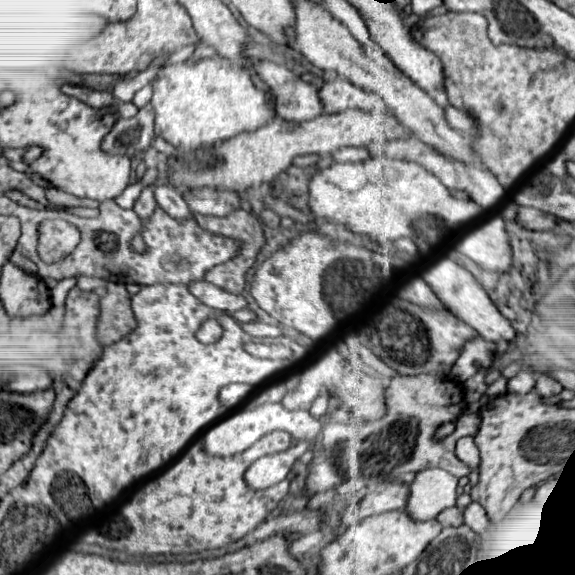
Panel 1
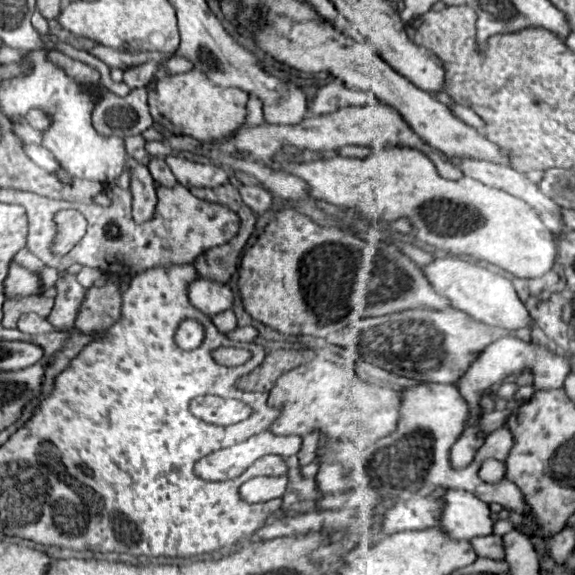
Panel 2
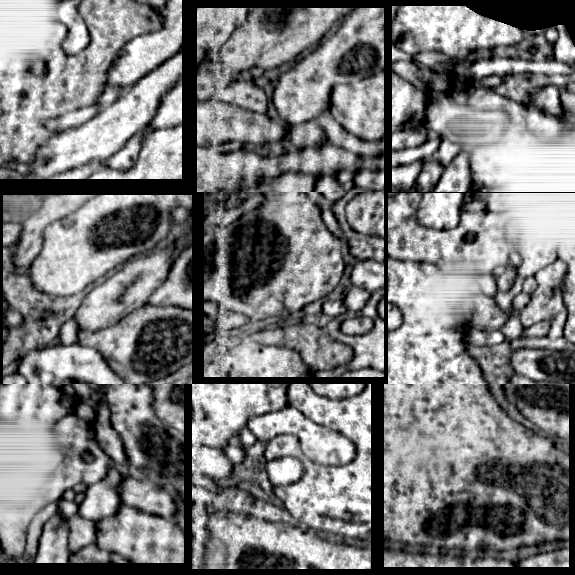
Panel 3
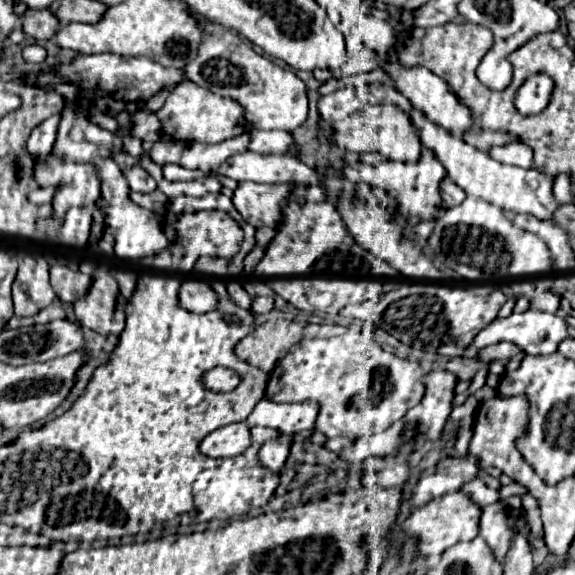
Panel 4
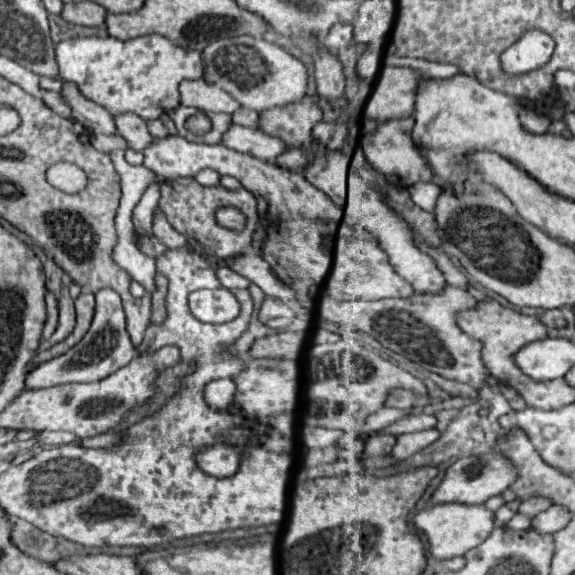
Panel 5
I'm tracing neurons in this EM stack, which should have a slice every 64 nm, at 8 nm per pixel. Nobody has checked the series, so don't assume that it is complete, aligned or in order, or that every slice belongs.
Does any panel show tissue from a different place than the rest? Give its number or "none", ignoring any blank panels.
none

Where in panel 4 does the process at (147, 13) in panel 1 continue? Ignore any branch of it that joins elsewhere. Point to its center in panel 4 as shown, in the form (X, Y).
(150, 25)

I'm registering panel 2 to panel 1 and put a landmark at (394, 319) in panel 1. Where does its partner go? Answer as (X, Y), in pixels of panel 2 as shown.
(404, 335)

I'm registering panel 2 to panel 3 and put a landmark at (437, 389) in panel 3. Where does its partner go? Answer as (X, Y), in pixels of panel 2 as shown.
(123, 400)

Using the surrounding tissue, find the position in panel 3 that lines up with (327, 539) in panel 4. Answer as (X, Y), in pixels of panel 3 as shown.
(237, 546)

